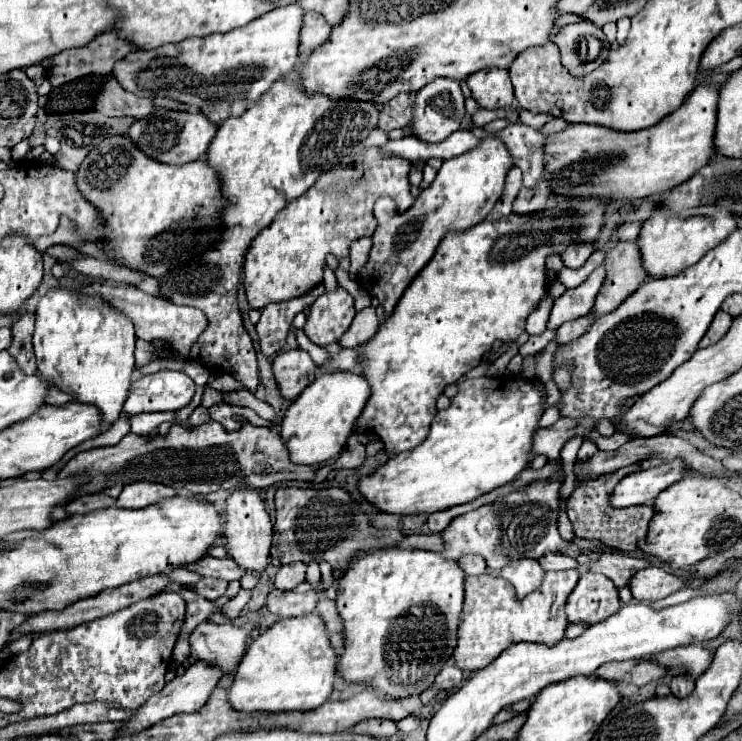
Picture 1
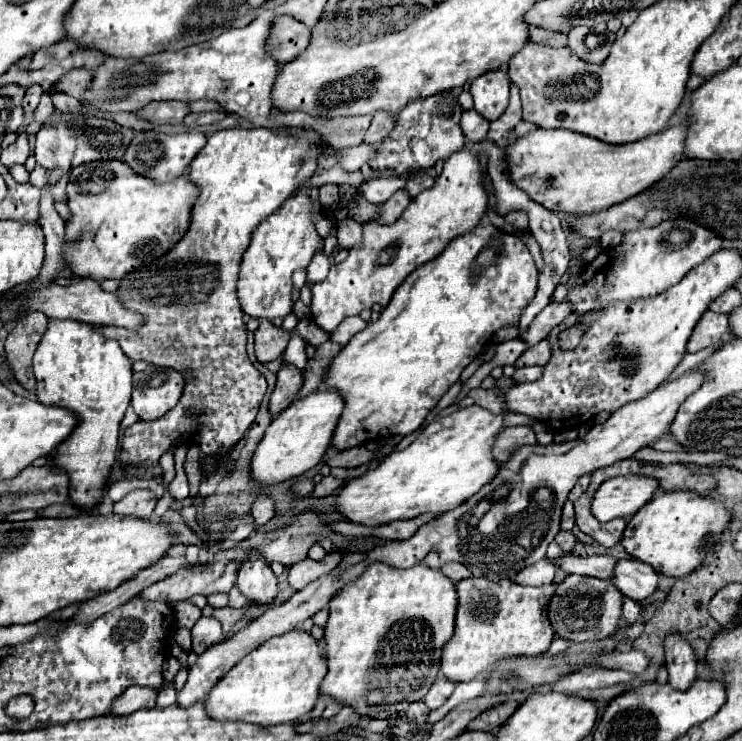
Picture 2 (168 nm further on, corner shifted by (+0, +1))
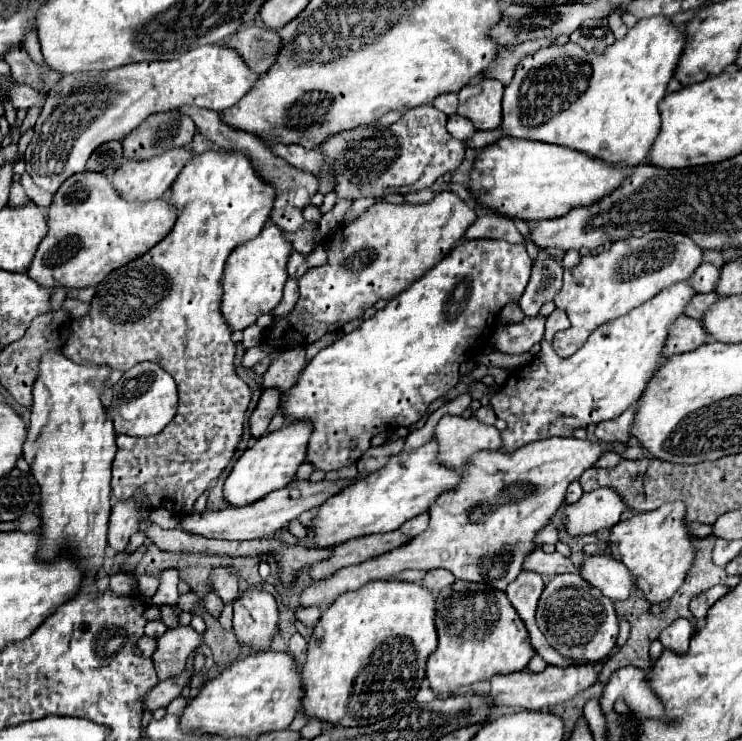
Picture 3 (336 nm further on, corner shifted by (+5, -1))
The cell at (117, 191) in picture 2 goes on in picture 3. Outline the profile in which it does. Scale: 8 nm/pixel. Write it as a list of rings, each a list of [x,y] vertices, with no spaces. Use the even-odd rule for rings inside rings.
[[[78,172],[60,186],[48,208],[50,230],[38,246],[28,276],[52,288],[98,286],[112,270],[126,266],[162,242],[174,228],[176,214],[168,198],[132,202],[116,192],[106,174]]]

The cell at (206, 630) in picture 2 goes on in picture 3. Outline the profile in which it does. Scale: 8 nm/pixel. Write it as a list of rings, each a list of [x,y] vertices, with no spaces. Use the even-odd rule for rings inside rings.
[[[178,626],[158,638],[158,648],[152,656],[158,678],[166,680],[182,674],[188,654],[194,654],[200,644],[202,634],[196,632],[192,626]]]

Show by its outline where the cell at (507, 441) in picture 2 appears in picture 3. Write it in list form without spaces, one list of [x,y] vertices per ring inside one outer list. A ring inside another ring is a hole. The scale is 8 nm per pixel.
[[[442,416],[434,430],[434,438],[440,444],[440,458],[454,468],[468,464],[470,456],[480,450],[502,448],[502,434],[496,426],[480,424],[474,418]]]

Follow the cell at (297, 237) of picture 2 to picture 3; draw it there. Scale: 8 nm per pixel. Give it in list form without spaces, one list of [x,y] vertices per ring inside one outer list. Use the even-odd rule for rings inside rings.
[[[268,222],[256,238],[238,246],[234,254],[230,254],[222,282],[222,314],[232,330],[244,330],[252,326],[258,316],[270,314],[280,304],[282,288],[288,280],[286,264],[292,252],[294,248],[292,242],[286,238],[286,232],[274,226],[274,222]]]

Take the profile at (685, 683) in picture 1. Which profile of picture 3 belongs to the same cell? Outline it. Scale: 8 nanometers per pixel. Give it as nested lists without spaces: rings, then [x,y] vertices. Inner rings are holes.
[[[678,618],[668,628],[662,630],[660,642],[662,642],[664,648],[668,648],[676,654],[686,654],[692,634],[694,634],[694,628],[690,626],[690,622],[686,618]]]

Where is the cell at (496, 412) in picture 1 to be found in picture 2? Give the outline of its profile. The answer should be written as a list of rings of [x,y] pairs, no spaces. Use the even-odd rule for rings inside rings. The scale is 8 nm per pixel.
[[[475,404],[437,418],[405,450],[391,452],[377,468],[349,480],[337,496],[337,512],[349,522],[379,526],[425,512],[453,510],[497,474],[499,464],[491,456],[491,446],[503,428],[503,416]]]

